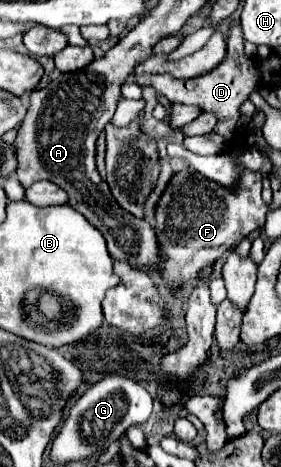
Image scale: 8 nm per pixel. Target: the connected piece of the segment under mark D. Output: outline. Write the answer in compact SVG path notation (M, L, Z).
M236 19L230 21L226 45L228 45L228 49L226 49L224 61L220 63L220 67L216 67L216 71L210 71L208 75L202 75L198 79L188 79L188 81L174 79L172 75L144 75L144 77L136 75L136 83L154 87L154 89L158 89L158 93L164 93L168 99L172 99L176 103L194 105L200 111L214 113L218 117L216 133L220 133L226 139L232 139L234 127L240 119L240 105L248 99L248 95L252 91L256 91L260 87L260 75L256 73L256 69L252 69L250 59L244 55L244 37L240 33L240 23Z

